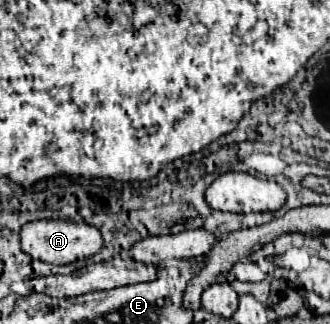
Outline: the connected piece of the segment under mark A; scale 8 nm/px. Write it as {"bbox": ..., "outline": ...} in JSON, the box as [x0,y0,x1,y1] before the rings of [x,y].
{"bbox":[21,219,103,263],"outline":[[[37,219],[29,221],[21,227],[21,249],[31,255],[33,259],[41,259],[47,263],[71,263],[75,259],[83,259],[99,251],[103,245],[101,233],[97,227],[87,225],[87,223],[73,223],[73,221],[61,221],[61,219]]]}

